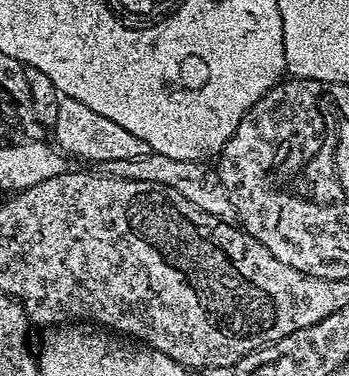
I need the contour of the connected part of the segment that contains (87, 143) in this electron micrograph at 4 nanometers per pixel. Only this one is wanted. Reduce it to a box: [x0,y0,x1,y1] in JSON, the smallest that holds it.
[52,96,151,166]

